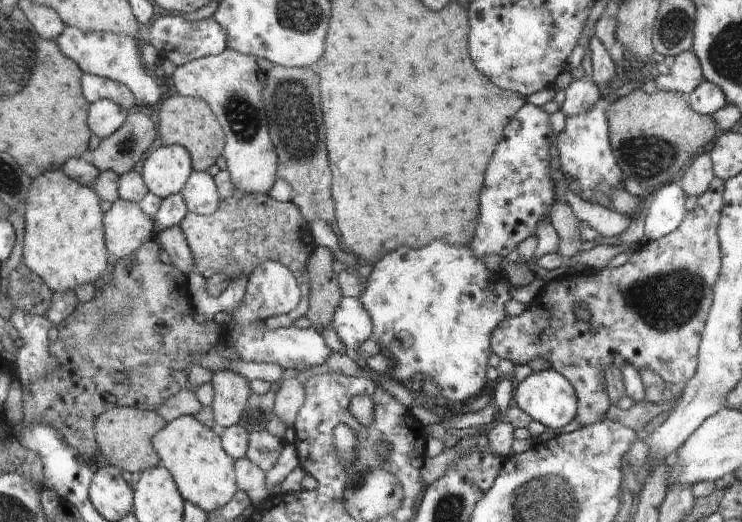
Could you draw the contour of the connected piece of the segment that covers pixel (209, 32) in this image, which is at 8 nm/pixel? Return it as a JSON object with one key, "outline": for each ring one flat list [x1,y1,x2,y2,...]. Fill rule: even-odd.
{"outline":[[160,16,146,30,147,41,158,50,160,61,164,59,174,62,178,67,186,65,194,59,217,55,228,48,226,31,214,17,198,21,188,21,182,16]]}

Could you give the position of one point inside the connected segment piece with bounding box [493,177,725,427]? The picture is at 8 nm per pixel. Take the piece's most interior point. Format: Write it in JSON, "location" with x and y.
{"location":[650,313]}

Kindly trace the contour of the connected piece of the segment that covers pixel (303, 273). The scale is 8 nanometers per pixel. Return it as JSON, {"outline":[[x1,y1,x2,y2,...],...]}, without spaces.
{"outline":[[225,169,213,176,219,192,219,207,209,215,188,212,179,224,186,237,192,260,198,273,205,279,214,274,226,274,229,279,240,274,249,275,266,261,285,263,298,274,302,282,302,306,294,309,292,320,302,318,309,312,310,279,308,264,312,250,316,248,310,234,310,224,302,218,301,210,292,201,278,202,270,195,241,192,233,185]]}

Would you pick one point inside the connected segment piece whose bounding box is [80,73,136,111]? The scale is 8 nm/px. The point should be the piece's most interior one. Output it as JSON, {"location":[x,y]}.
{"location":[95,88]}

